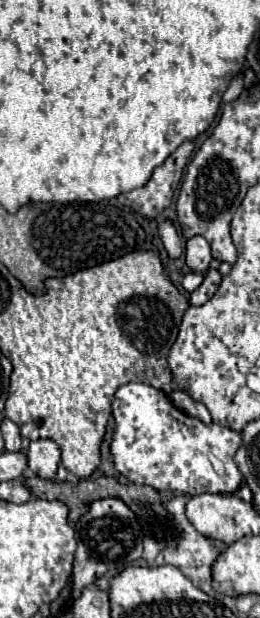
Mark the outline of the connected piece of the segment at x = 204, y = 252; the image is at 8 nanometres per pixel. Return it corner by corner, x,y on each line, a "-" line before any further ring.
193,236
191,240
187,240
187,248
185,248
185,256
187,256
187,266
193,272
207,272
209,270
209,262
211,262
211,248
207,244
205,238
201,236

